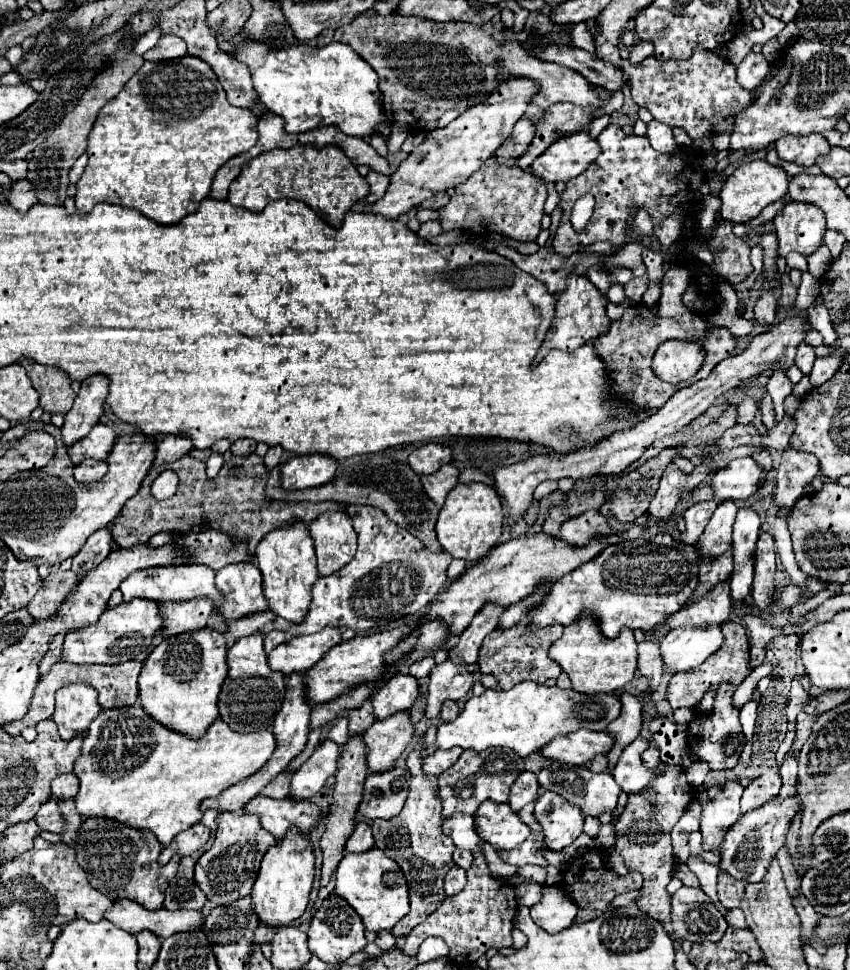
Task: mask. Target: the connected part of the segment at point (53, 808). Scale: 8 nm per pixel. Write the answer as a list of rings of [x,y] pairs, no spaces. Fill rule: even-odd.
[[[50,798],[36,814],[34,818],[40,826],[40,830],[46,830],[46,832],[62,832],[64,830],[64,816],[60,812],[60,804],[56,798]]]

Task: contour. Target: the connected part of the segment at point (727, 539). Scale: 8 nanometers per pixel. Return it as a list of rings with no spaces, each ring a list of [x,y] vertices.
[[[724,500],[718,504],[708,526],[704,528],[704,532],[698,540],[698,550],[704,556],[714,558],[732,546],[732,524],[734,524],[736,510],[738,508],[736,508],[734,500]]]

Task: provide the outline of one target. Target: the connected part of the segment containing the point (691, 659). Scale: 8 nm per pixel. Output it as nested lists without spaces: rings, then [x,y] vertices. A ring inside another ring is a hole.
[[[720,626],[672,630],[664,636],[660,644],[664,670],[670,674],[692,670],[694,666],[700,666],[720,646],[722,646]]]

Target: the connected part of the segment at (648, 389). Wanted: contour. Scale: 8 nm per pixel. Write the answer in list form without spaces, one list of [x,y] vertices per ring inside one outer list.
[[[672,266],[662,278],[662,296],[654,308],[648,308],[644,304],[628,306],[624,316],[620,320],[614,320],[610,324],[610,330],[606,334],[602,334],[602,338],[594,338],[594,342],[592,342],[596,348],[596,354],[606,362],[610,378],[614,380],[614,390],[620,392],[622,398],[634,402],[636,406],[644,406],[650,412],[656,412],[658,408],[662,408],[666,404],[666,400],[682,388],[678,384],[662,382],[652,372],[652,356],[664,340],[694,338],[692,341],[702,342],[706,350],[706,358],[700,370],[691,379],[686,380],[691,381],[690,385],[707,378],[720,360],[732,356],[734,348],[736,348],[736,338],[726,328],[710,328],[696,312],[692,312],[690,308],[686,308],[682,304],[682,294],[688,288],[688,284],[690,284],[688,270]]]

